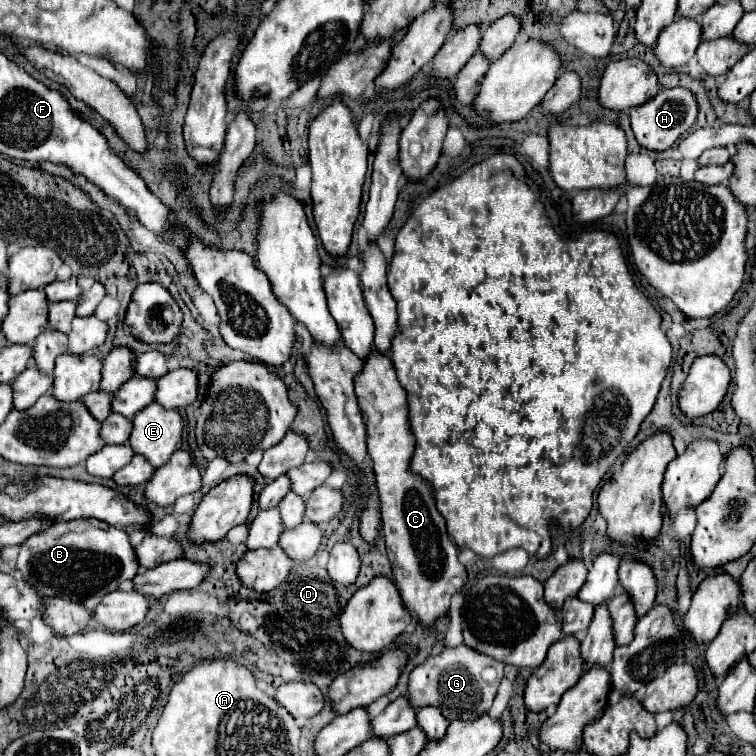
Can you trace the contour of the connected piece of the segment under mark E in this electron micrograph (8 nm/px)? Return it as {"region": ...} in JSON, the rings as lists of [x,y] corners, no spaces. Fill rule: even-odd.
{"region":[[[153,402],[133,416],[133,434],[129,444],[135,454],[145,456],[155,468],[159,468],[177,450],[181,436],[183,418],[179,410],[167,410]]]}

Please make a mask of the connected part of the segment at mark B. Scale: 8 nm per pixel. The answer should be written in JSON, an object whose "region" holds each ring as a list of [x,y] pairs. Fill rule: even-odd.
{"region":[[[99,520],[55,522],[45,532],[31,536],[17,556],[17,572],[33,584],[37,592],[77,602],[117,590],[121,582],[133,580],[137,570],[139,560],[129,542],[127,530],[107,526]]]}

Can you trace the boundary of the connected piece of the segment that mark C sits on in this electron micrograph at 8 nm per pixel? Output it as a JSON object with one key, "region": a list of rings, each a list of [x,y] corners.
{"region":[[[373,348],[363,360],[363,368],[355,376],[355,396],[367,428],[367,450],[375,464],[373,472],[379,490],[383,536],[393,568],[393,580],[407,610],[415,614],[423,626],[431,626],[435,618],[449,610],[449,600],[463,588],[467,572],[457,560],[457,546],[449,538],[445,520],[435,508],[433,488],[409,468],[415,450],[415,436],[413,430],[409,430],[407,392],[399,384],[387,354]]]}

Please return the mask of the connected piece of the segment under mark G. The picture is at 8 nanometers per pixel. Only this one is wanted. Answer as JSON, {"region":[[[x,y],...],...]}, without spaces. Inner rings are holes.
{"region":[[[465,644],[443,648],[439,654],[429,656],[409,674],[409,702],[415,708],[437,706],[441,712],[445,712],[447,720],[477,718],[493,704],[499,682],[503,678],[503,666],[503,662],[493,660],[491,656],[485,656]]]}

